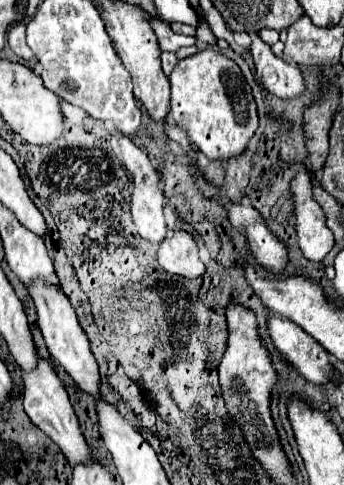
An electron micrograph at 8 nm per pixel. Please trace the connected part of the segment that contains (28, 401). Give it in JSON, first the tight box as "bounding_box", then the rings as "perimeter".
{"bounding_box":[23,360,91,466],"perimeter":[[[39,360],[37,370],[33,372],[23,372],[23,380],[25,380],[25,390],[23,390],[23,408],[27,412],[27,416],[61,448],[61,452],[65,454],[65,458],[69,460],[71,466],[83,464],[87,460],[91,460],[91,448],[85,442],[85,436],[79,428],[79,420],[77,414],[69,402],[69,396],[61,384],[61,380],[57,378],[57,374],[53,372],[53,368],[45,362]]]}

